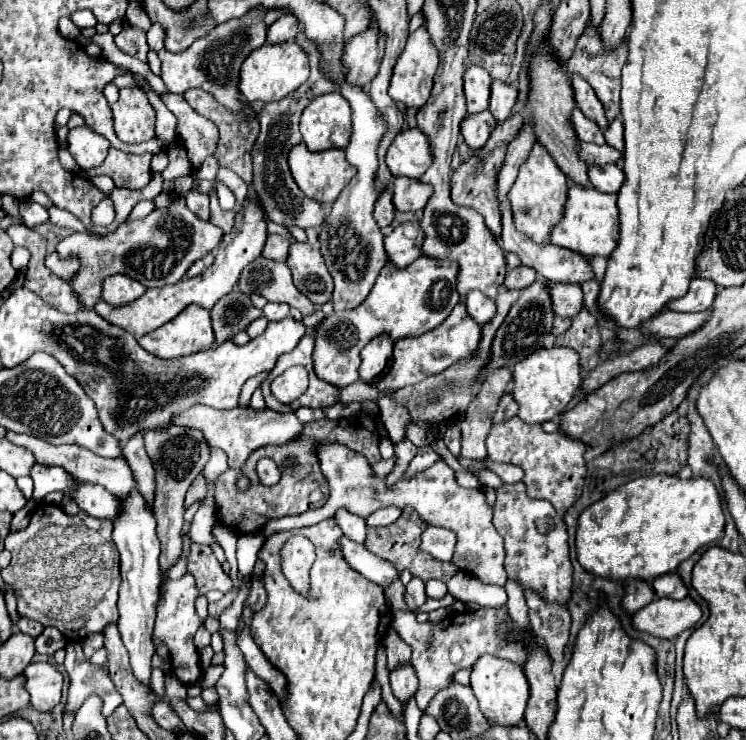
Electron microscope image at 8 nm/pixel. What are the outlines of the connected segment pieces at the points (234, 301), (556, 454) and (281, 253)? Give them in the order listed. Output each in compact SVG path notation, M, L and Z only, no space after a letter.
M232 288L230 294L220 298L212 308L212 326L216 344L224 344L234 334L242 332L252 320L262 316L262 310L254 308L250 296L240 292L240 288Z
M514 416L512 420L492 426L486 438L486 448L490 460L520 466L524 470L528 496L552 502L556 512L564 514L578 500L586 476L586 462L582 458L586 448L582 442L576 442L574 438L568 438L560 432L548 434L540 428L540 424L524 424Z
M268 236L266 244L264 244L264 250L262 250L262 256L286 262L288 246L290 246L288 238L284 238L284 236Z

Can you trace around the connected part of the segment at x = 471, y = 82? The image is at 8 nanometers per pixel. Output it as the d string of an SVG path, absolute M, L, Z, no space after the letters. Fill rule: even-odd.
M470 66L464 72L464 92L466 92L466 106L468 106L468 114L474 112L482 112L488 108L488 100L490 100L490 84L492 78L488 72L484 72L484 68L480 66Z

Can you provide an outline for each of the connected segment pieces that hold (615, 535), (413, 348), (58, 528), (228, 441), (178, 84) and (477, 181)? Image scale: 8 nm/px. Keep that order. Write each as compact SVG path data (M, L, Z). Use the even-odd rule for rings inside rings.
M666 474L640 476L606 494L602 500L594 502L580 514L576 530L576 552L580 566L594 576L618 582L624 582L626 578L652 582L662 574L672 574L680 562L690 558L700 546L718 542L722 534L724 534L722 504L718 490L710 480L706 478L678 480L676 476Z
M456 304L452 314L434 330L418 336L418 338L404 338L398 340L394 344L394 358L392 358L392 366L388 370L388 374L382 377L382 380L376 382L378 390L400 390L404 386L412 386L414 382L420 382L428 376L440 374L444 372L448 366L452 366L456 360L470 356L472 352L476 352L480 342L480 324L476 324L464 304Z
M38 504L30 516L30 524L6 538L12 562L2 570L2 578L16 590L18 614L28 616L44 626L56 626L66 640L84 640L92 632L102 632L106 624L116 622L116 596L120 586L118 552L112 542L112 522L96 520L86 512L70 516L52 504Z
M194 404L190 410L180 412L176 420L172 420L176 426L196 428L204 434L208 446L222 448L228 454L228 466L230 468L242 468L246 458L260 446L266 444L284 444L288 440L294 440L302 432L302 422L294 416L294 412L272 412L270 408L254 410L254 408L232 408L232 410L216 410L204 404Z
M254 8L244 18L218 24L208 36L198 38L196 44L192 44L184 52L172 54L168 50L160 50L158 56L162 60L162 80L164 80L166 88L172 94L182 94L188 88L202 88L204 92L214 94L216 100L222 102L232 112L240 112L240 108L242 108L242 104L238 100L240 66L252 50L260 48L266 42L268 28L262 22L264 14L266 14L266 10Z
M512 114L508 120L498 122L498 126L492 130L492 136L488 138L488 144L480 148L484 154L480 154L478 158L472 156L472 160L462 162L452 174L452 200L458 206L474 208L478 214L482 214L486 220L486 226L490 228L490 232L498 242L500 242L502 222L500 222L500 202L496 200L496 172L500 170L500 164L504 164L506 148L510 140L516 136L516 132L522 128L522 124L524 124L524 118L520 114Z

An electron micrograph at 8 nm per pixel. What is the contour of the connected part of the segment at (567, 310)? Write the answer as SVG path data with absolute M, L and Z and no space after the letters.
M548 284L548 292L552 296L552 308L558 316L572 318L584 306L582 288L578 284Z

